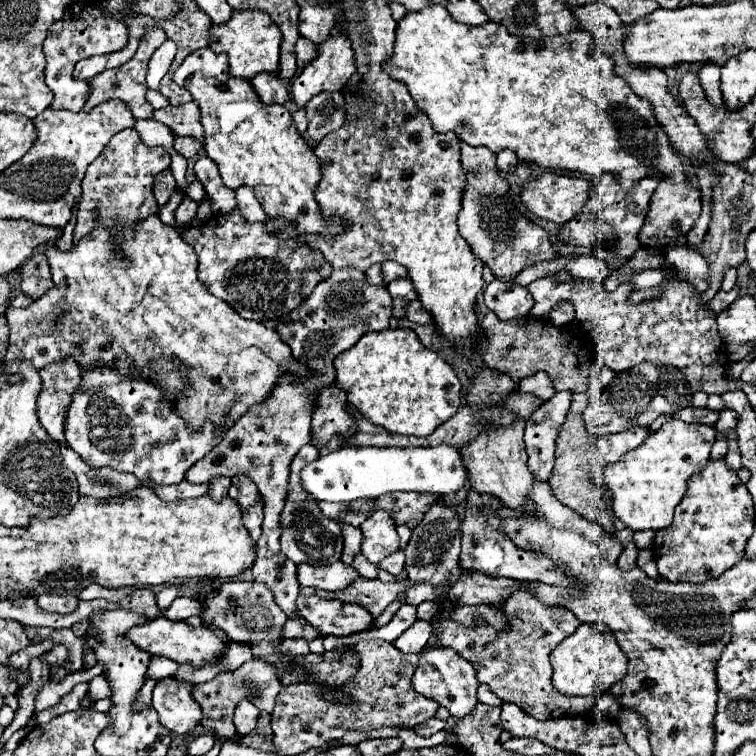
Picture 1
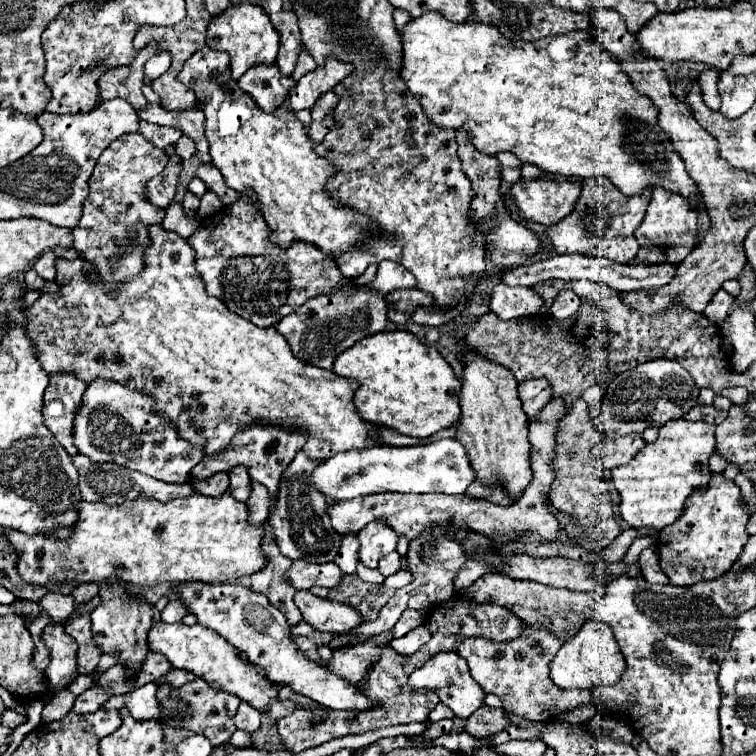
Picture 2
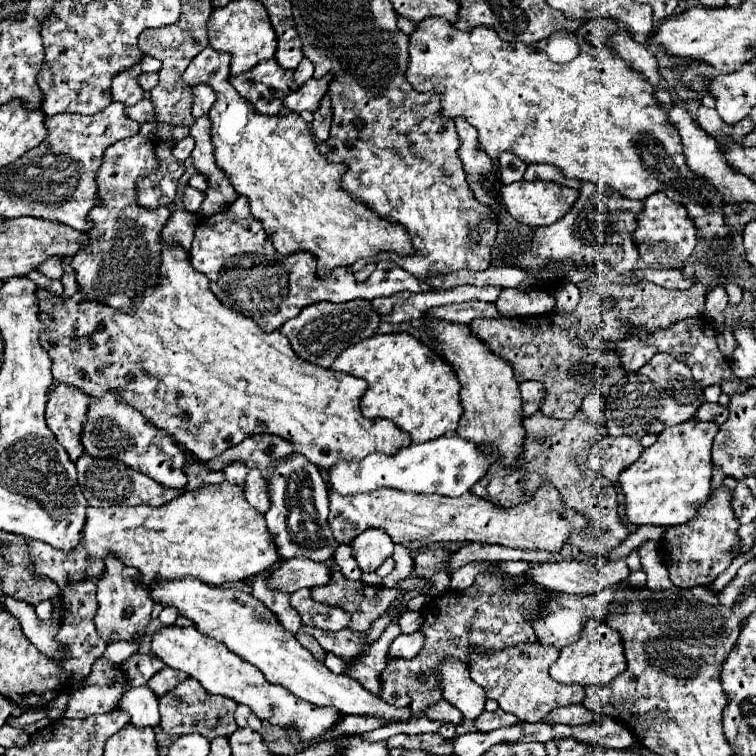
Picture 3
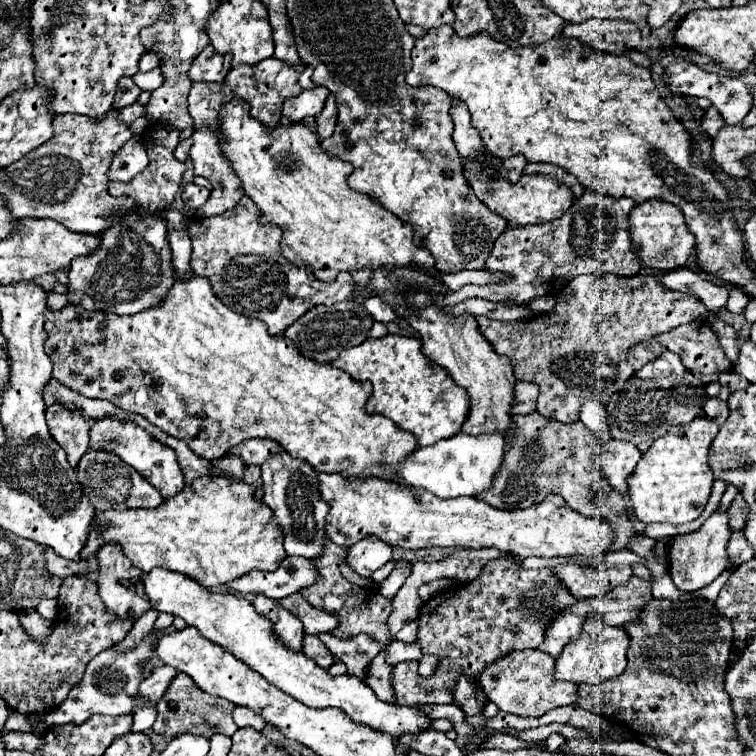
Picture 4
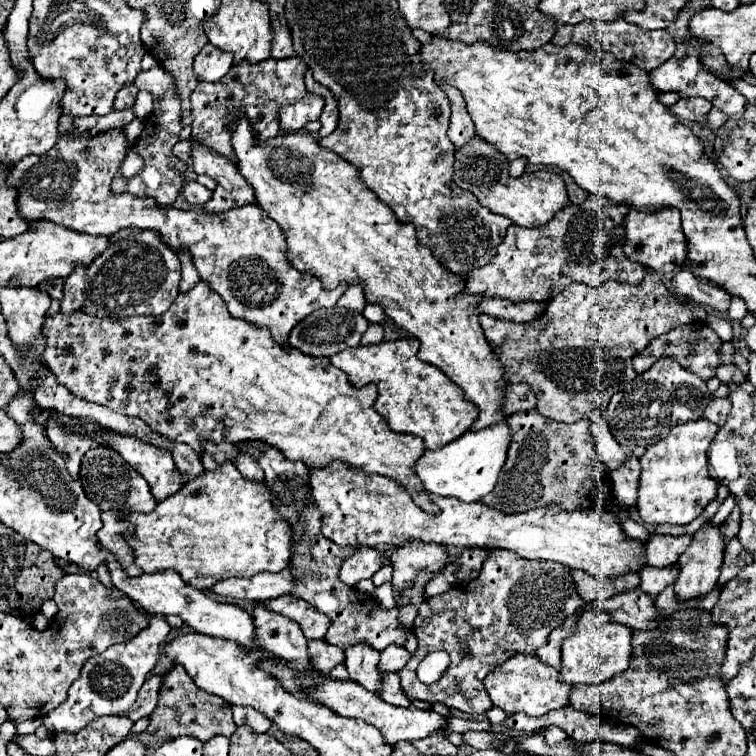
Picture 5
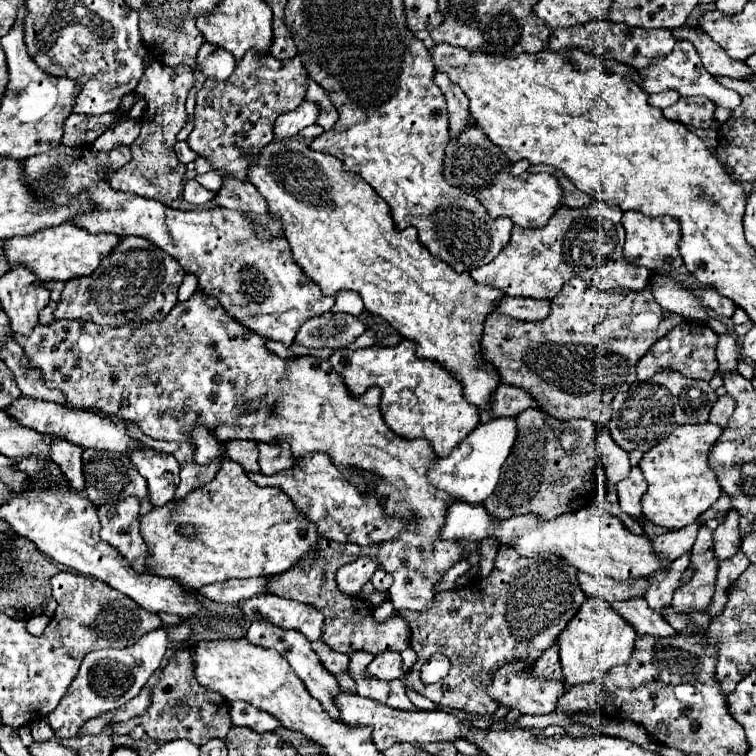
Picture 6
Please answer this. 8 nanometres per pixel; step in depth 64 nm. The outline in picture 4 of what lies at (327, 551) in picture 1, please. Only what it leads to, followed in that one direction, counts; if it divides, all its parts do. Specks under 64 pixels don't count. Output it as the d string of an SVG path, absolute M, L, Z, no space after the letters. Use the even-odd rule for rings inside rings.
M280 452L280 456L262 464L262 480L264 480L264 502L272 508L272 520L284 532L284 550L288 556L304 556L310 560L320 558L324 546L328 542L328 534L324 530L324 518L330 512L330 506L320 496L318 472L300 458L292 458L288 452Z

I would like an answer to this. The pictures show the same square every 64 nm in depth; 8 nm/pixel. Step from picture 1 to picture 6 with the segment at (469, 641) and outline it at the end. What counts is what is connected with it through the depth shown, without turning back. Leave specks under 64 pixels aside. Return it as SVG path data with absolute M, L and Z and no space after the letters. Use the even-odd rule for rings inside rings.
M512 660L508 664L504 664L500 670L496 670L496 674L492 676L490 684L486 686L486 692L490 694L490 698L494 698L500 706L506 706L510 710L520 710L522 714L548 714L554 712L558 708L558 700L562 698L562 694L566 692L566 686L558 680L550 680L550 678L538 678L534 674L534 668L528 662L522 660Z

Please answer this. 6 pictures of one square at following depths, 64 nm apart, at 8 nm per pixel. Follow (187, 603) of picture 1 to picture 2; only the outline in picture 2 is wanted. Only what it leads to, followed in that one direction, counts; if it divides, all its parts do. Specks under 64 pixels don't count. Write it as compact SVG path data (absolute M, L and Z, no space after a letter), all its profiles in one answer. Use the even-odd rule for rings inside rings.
M176 598L176 600L170 600L168 606L162 610L162 620L164 622L180 622L186 614L188 614L188 606L180 598Z

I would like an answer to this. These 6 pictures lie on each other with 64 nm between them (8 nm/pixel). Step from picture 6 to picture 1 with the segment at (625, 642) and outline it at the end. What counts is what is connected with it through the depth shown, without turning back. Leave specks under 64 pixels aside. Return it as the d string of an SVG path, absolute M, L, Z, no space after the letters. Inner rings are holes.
M580 624L572 636L556 646L550 656L554 668L554 688L566 696L586 696L586 694L604 694L626 676L628 656L620 650L614 632L606 624Z

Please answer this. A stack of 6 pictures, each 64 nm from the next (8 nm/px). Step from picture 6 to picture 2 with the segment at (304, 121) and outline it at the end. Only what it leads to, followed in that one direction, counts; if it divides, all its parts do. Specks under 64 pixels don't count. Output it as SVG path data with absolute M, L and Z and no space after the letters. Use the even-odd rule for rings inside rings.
M328 56L324 66L318 66L316 70L304 74L290 90L290 108L294 112L302 108L312 108L320 94L334 90L334 86L342 82L352 70L354 66L350 62L340 62L338 58Z

